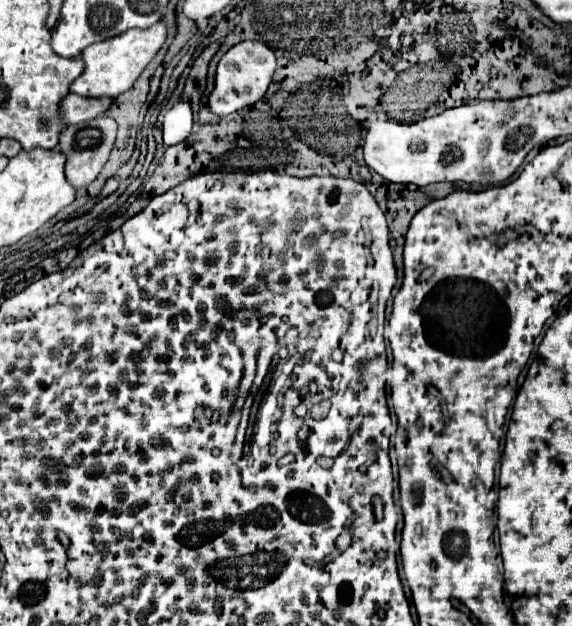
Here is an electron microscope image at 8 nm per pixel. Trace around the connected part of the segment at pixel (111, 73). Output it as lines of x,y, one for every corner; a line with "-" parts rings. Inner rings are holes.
157,22
145,30
127,30
117,38
109,38
105,42
89,46
89,50
81,54
81,58
85,58
85,72
71,84
71,92
87,98
101,98
101,96
117,98
135,84
139,74
155,58
165,40
167,40
167,26
165,22

